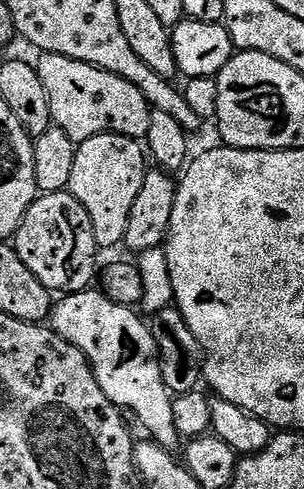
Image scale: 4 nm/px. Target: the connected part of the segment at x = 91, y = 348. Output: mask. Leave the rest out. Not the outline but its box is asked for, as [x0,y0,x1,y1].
[49,288,181,452]

